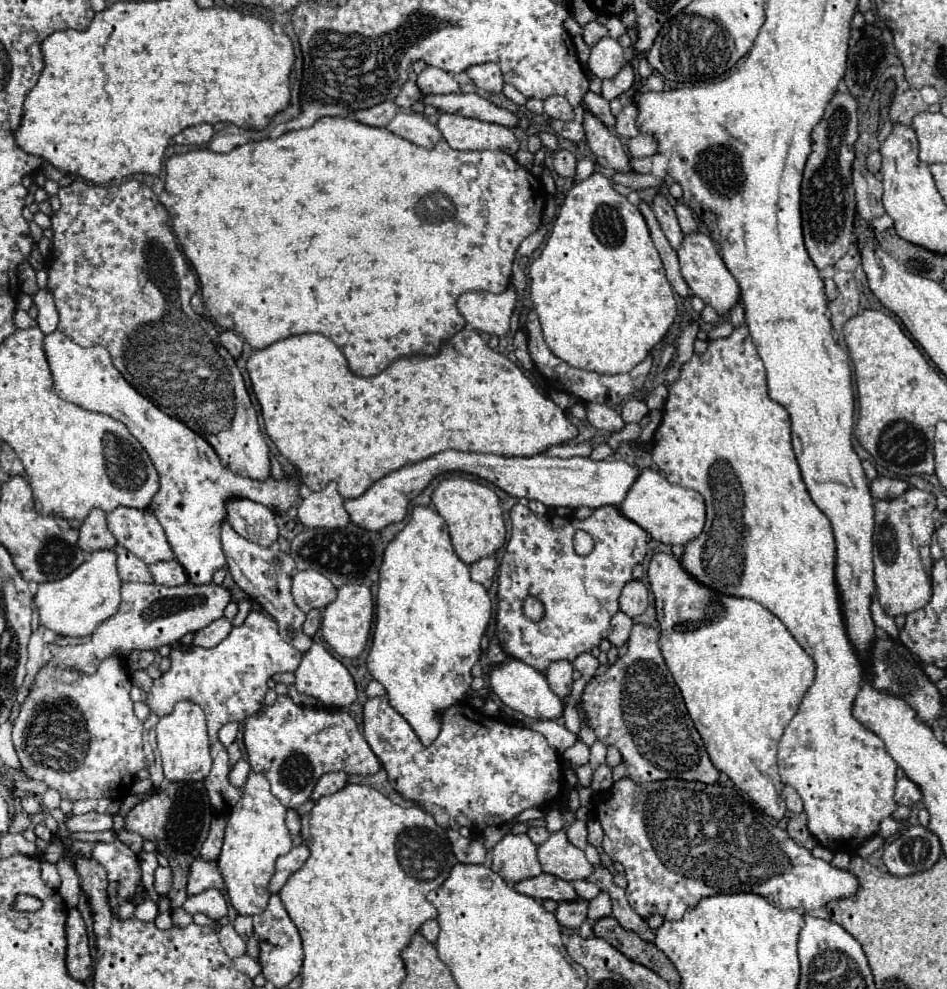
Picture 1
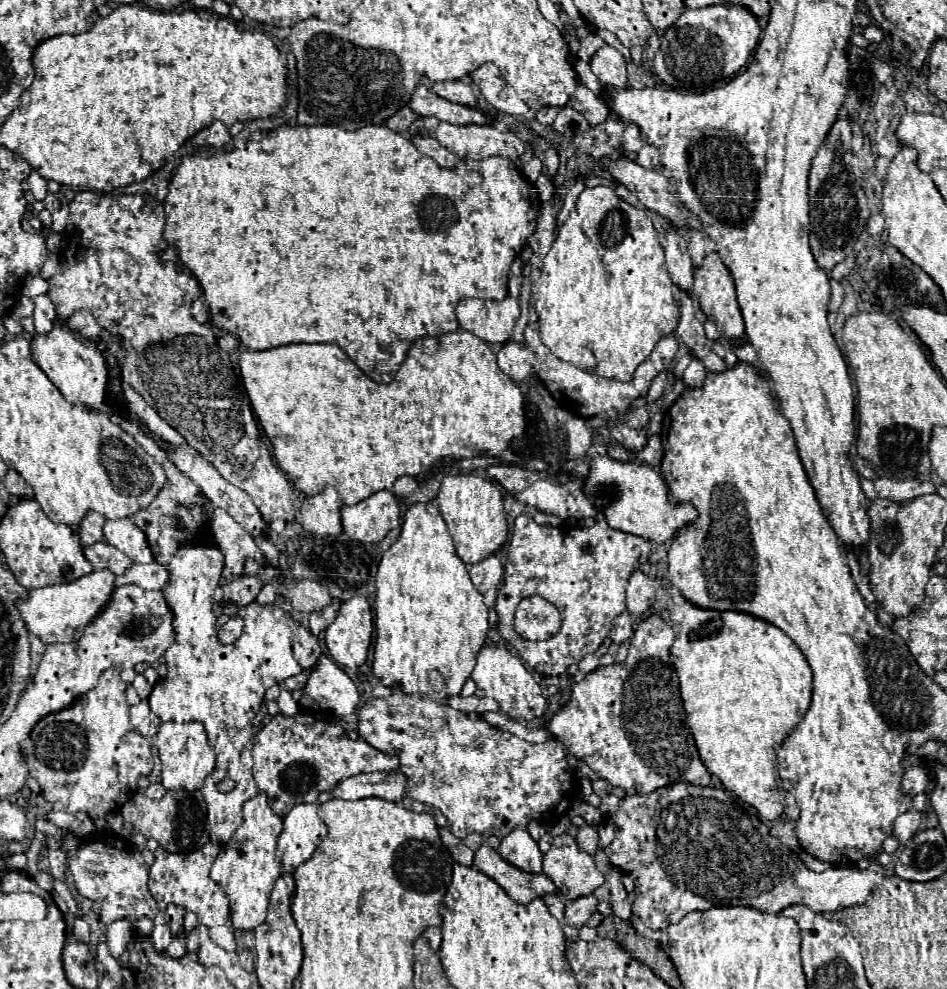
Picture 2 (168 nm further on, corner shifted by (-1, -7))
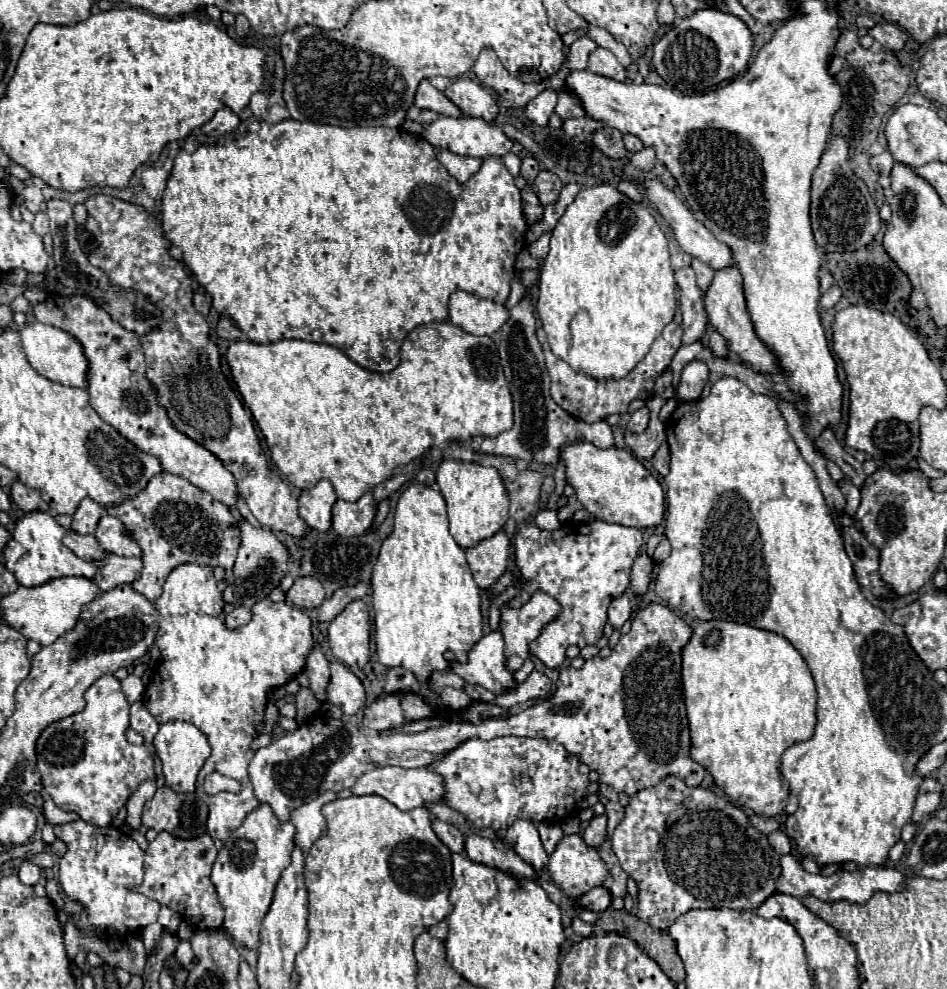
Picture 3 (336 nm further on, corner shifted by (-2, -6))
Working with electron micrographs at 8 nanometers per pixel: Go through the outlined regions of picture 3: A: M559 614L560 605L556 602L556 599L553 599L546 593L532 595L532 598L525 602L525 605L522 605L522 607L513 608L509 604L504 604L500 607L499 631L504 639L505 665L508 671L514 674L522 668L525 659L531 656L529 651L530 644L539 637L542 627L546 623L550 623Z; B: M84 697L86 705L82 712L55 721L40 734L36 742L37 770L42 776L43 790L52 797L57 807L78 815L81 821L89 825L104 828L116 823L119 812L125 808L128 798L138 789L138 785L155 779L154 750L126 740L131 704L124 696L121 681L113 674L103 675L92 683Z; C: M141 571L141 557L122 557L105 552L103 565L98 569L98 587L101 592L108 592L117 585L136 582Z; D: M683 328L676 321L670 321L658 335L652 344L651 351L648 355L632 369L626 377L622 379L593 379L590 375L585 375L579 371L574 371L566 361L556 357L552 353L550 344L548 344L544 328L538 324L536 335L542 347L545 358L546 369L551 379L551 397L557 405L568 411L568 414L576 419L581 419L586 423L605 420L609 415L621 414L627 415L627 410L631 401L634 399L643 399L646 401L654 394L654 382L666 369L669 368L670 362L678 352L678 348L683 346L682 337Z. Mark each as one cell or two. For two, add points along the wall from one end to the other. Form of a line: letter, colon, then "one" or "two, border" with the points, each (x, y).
A: one
B: one
C: one
D: one

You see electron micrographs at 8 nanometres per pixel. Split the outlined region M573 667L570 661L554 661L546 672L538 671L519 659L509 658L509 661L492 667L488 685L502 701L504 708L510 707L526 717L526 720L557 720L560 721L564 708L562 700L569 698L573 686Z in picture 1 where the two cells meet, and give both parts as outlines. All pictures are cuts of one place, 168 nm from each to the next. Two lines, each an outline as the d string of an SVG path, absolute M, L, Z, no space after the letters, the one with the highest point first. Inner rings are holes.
M509 658L509 661L501 663L492 667L490 671L488 685L502 701L504 708L510 707L526 717L526 720L557 720L560 721L564 708L560 697L553 693L552 689L548 687L546 674L543 671L538 671L530 665L520 661L519 659Z
M559 660L554 661L546 669L546 679L548 681L548 687L552 689L553 693L556 693L560 700L569 698L572 686L573 686L573 667L570 661Z

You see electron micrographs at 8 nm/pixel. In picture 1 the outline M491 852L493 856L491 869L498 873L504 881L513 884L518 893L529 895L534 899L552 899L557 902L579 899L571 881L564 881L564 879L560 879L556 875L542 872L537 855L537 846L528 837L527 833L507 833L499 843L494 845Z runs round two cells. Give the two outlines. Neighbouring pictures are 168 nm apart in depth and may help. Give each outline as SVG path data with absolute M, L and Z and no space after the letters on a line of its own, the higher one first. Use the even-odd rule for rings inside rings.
M507 833L491 852L491 869L508 883L513 884L542 873L537 846L527 833Z
M542 872L535 877L513 882L513 887L518 893L539 900L552 899L559 902L579 899L571 881L564 881L551 873Z

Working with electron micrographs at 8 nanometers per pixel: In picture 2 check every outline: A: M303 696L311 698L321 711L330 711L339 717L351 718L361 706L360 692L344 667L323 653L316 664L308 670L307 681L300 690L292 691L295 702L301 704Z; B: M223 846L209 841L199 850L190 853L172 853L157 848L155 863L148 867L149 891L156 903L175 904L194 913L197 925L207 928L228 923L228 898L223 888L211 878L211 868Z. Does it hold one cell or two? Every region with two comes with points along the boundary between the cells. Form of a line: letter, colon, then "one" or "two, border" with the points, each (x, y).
A: one
B: one

